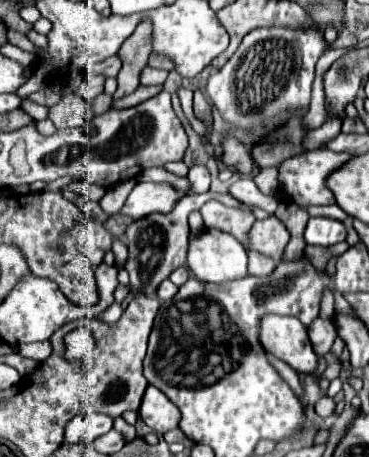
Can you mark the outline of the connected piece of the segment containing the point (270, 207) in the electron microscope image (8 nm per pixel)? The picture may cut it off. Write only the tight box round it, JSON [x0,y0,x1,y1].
[231,178,277,214]

